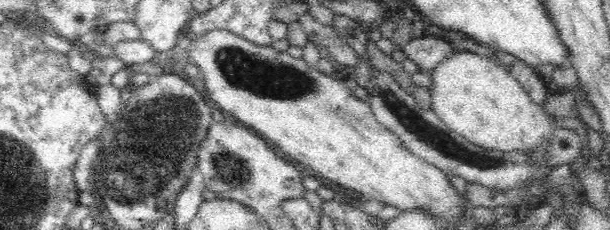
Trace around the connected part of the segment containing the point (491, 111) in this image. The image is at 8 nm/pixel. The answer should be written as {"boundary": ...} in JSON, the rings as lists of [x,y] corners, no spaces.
{"boundary":[[[456,52],[444,58],[432,72],[432,85],[429,89],[430,109],[452,132],[486,150],[527,150],[528,152],[534,150],[535,152],[550,140],[552,132],[557,128],[575,131],[583,125],[583,121],[575,116],[552,121],[544,111],[544,106],[532,102],[530,95],[509,72],[509,67],[500,65],[494,58],[478,56],[472,52],[464,52],[464,54]]]}

